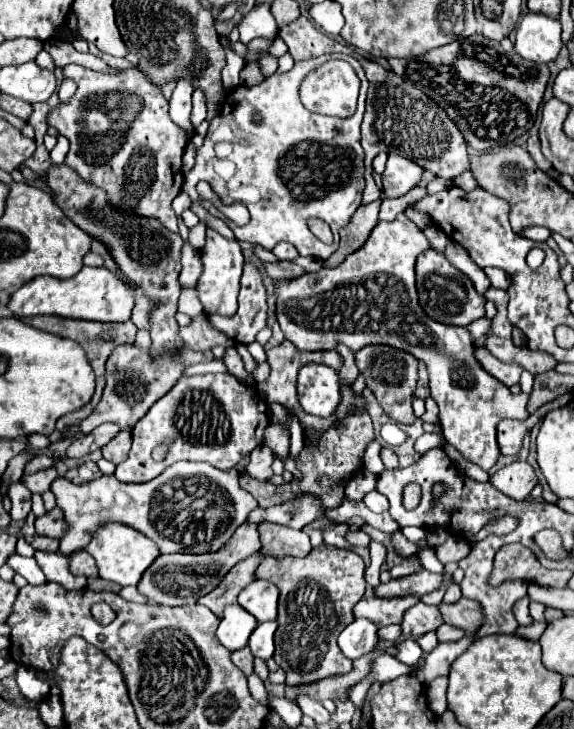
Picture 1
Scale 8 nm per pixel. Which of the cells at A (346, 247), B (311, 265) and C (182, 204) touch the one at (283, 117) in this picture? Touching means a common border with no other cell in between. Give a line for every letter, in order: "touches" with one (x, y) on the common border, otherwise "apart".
A: touches (339, 232)
B: touches (312, 257)
C: touches (188, 195)

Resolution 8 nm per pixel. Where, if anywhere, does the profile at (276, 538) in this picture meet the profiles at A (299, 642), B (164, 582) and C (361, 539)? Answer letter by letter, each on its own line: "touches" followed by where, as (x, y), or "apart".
A: touches (294, 556)
B: touches (258, 537)
C: apart

